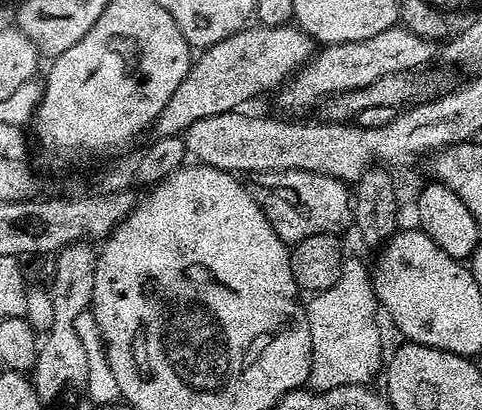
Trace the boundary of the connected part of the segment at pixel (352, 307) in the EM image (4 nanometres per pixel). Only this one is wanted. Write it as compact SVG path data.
M352 255L345 256L338 283L326 287L326 291L315 294L311 300L306 305L312 344L307 388L321 393L347 385L371 386L376 372L377 377L381 372L382 357L380 361L380 325L376 322L378 302L369 266L364 266Z

